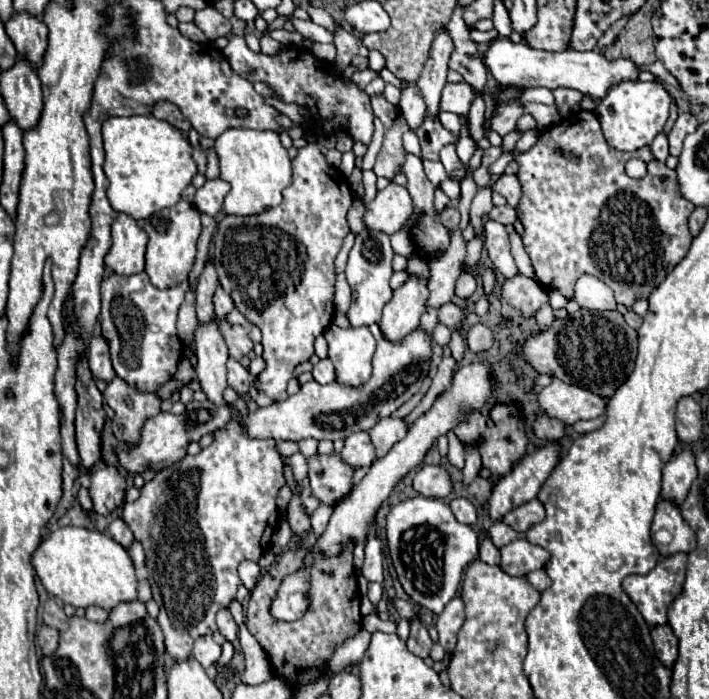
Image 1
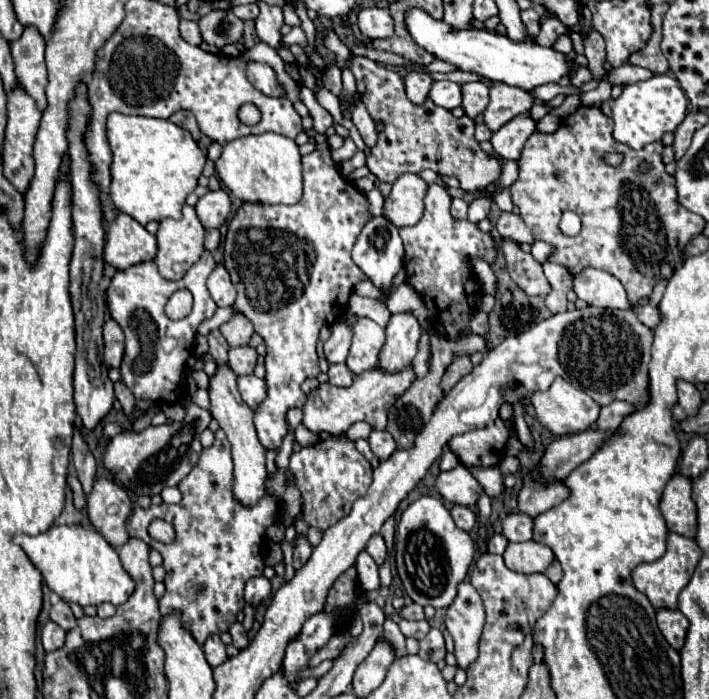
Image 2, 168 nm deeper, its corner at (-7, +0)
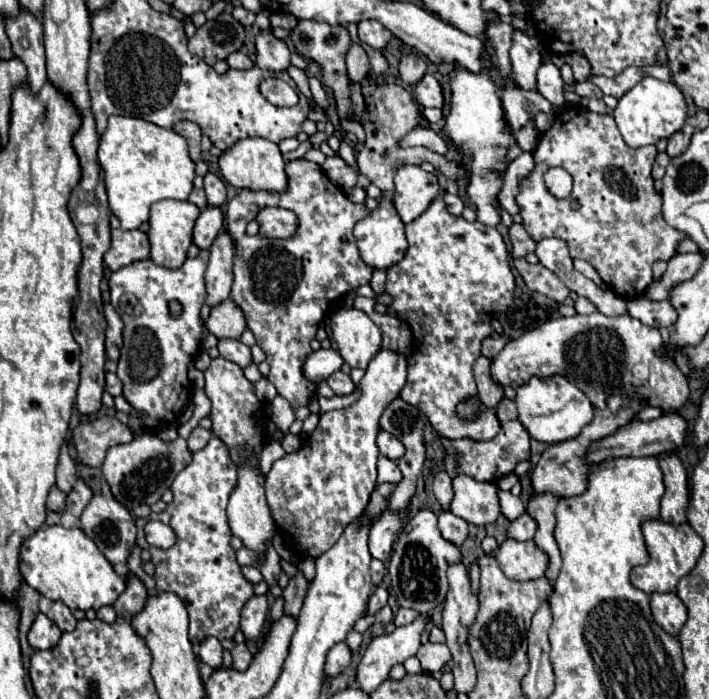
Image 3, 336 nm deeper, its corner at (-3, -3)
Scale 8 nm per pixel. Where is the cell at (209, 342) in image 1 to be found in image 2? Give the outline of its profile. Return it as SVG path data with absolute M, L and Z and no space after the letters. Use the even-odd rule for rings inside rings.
M218 364L216 374L210 378L208 386L210 394L210 412L212 418L218 420L220 428L226 432L230 444L232 444L232 458L234 458L234 496L242 504L256 504L260 496L264 494L264 480L268 476L266 472L266 458L264 448L258 442L254 422L252 422L252 408L242 400L238 386L236 386L236 374L228 364Z

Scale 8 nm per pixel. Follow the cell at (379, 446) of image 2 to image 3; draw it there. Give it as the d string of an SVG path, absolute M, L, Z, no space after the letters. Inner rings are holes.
M380 431L376 443L378 443L380 453L386 455L388 459L392 459L392 461L398 461L404 455L404 451L406 451L404 445L392 433L388 433L388 431Z

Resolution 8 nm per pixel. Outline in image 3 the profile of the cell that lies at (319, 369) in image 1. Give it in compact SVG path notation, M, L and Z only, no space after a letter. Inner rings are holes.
M336 371L336 373L328 379L328 385L330 385L330 389L332 389L336 395L350 395L350 393L356 389L356 385L354 385L352 379L350 379L350 375L346 375L344 371Z

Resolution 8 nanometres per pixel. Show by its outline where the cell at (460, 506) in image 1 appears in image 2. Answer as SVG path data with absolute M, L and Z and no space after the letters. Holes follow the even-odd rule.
M454 506L450 512L452 512L452 518L454 518L454 522L456 522L458 528L462 528L466 532L470 532L474 528L476 514L468 506Z

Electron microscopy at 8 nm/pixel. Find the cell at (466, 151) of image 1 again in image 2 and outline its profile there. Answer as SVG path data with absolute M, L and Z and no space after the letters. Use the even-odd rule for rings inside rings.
M466 82L462 84L462 98L466 116L474 120L488 106L488 86L484 82Z

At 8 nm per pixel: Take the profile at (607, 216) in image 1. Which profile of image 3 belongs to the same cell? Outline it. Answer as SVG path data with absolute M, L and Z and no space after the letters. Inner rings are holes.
M576 105L576 109L572 107L568 111L558 113L554 125L540 137L538 147L534 149L534 161L536 161L534 173L522 181L520 193L516 197L516 201L522 209L520 215L524 219L524 229L530 233L530 237L534 241L544 239L544 237L564 239L570 249L570 255L588 261L614 293L618 293L622 297L642 295L646 291L646 287L652 283L652 263L658 259L668 261L670 257L674 257L676 243L680 243L680 239L684 237L684 233L672 229L662 219L662 211L660 211L662 199L654 191L654 181L650 175L656 155L658 155L658 151L654 145L638 147L638 149L628 147L618 131L618 127L614 125L612 115L592 113L580 105ZM546 167L548 169L562 167L572 175L574 187L572 187L572 193L568 199L556 199L546 189L544 179L542 179ZM570 199L576 199L580 203L578 211L574 211L570 207Z

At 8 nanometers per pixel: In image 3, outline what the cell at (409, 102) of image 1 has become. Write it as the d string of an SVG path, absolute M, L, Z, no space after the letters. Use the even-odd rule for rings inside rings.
M406 53L400 59L398 71L400 71L400 77L402 77L404 83L416 85L426 73L426 63L424 63L424 59L418 53Z

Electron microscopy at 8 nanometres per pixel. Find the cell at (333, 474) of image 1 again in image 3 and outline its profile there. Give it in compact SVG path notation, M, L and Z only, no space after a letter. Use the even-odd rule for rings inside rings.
M380 351L370 361L366 375L360 381L360 399L348 407L322 413L318 427L300 449L286 454L272 465L264 481L268 507L272 511L278 529L294 543L294 547L300 553L318 559L340 539L344 527L352 523L352 519L364 513L370 501L370 493L376 487L376 461L380 455L376 447L376 435L380 433L380 417L384 409L400 395L404 383L406 383L406 357L400 355L398 351Z

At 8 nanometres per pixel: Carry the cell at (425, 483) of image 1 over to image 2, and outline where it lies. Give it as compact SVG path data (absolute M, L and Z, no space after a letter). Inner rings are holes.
M462 464L448 472L440 472L438 478L434 480L434 488L446 502L464 506L476 504L478 494L482 492L482 486Z

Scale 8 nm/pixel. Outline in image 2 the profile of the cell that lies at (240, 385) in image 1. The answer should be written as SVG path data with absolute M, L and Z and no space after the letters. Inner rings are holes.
M240 346L240 348L232 348L228 352L228 364L234 370L236 376L244 376L244 374L252 374L254 366L256 366L256 350L250 346Z

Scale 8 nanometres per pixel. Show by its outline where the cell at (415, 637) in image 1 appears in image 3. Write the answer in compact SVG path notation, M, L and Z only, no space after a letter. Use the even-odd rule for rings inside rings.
M424 643L418 649L416 657L420 659L424 673L434 673L434 671L440 671L452 659L452 653L442 643Z

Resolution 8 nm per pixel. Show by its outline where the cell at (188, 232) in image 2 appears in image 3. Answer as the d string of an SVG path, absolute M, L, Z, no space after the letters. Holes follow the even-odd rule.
M158 201L150 209L150 259L162 267L180 267L186 259L186 251L192 245L192 227L200 215L200 209L188 201Z

